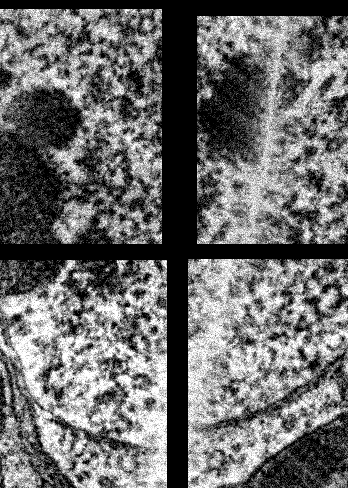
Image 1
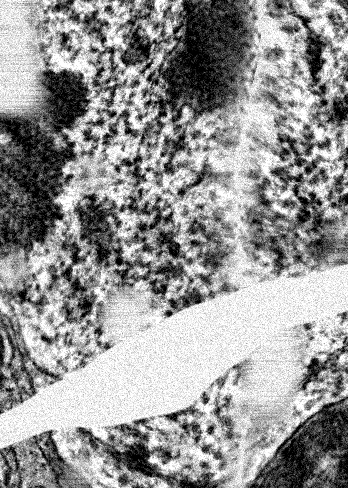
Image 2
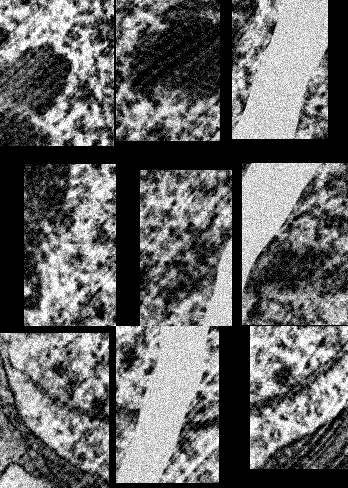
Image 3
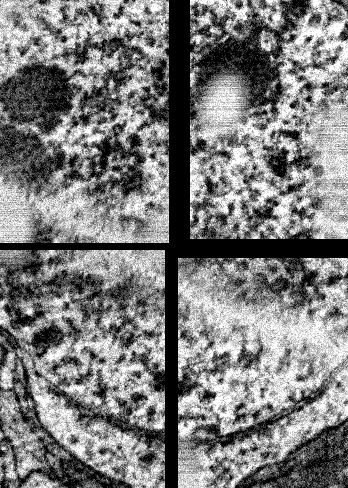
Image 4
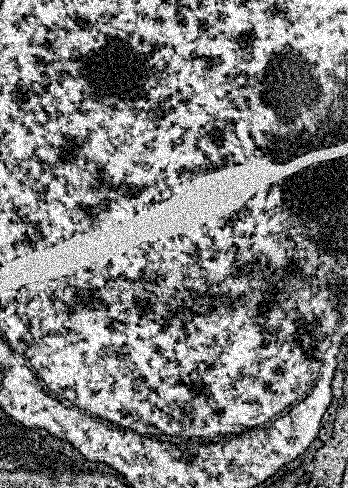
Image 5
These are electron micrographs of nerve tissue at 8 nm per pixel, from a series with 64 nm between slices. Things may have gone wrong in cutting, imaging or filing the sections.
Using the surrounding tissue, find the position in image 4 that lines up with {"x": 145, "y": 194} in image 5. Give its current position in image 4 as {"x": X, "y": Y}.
{"x": 204, "y": 194}

